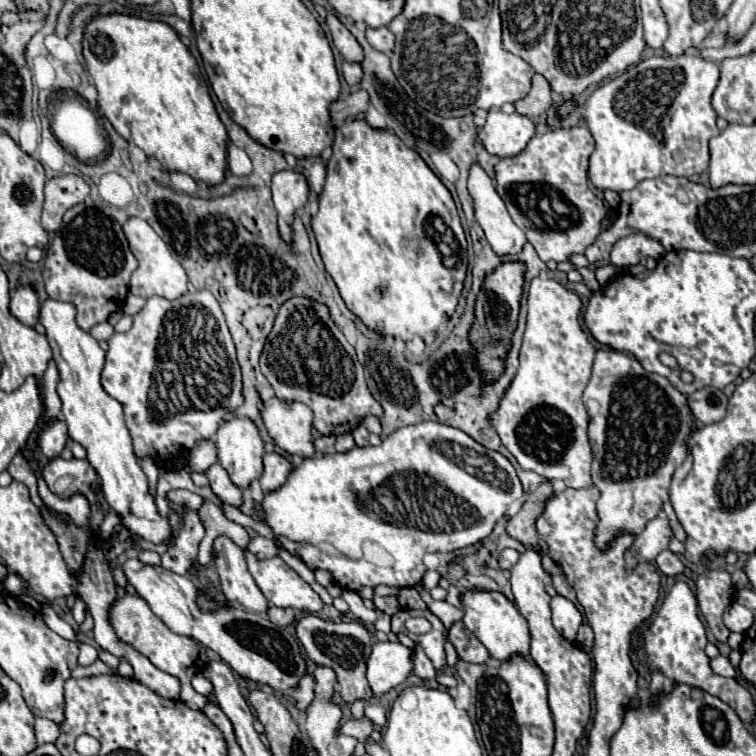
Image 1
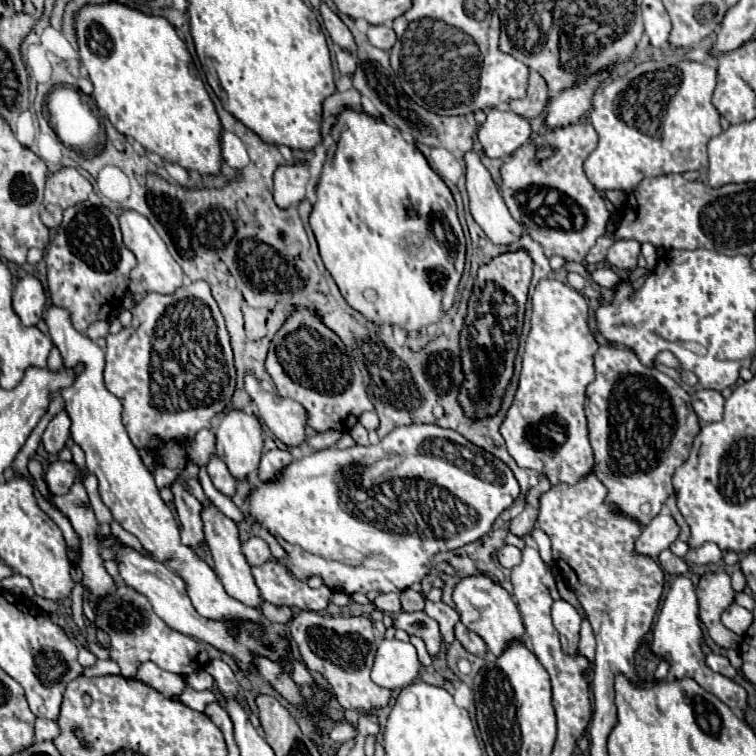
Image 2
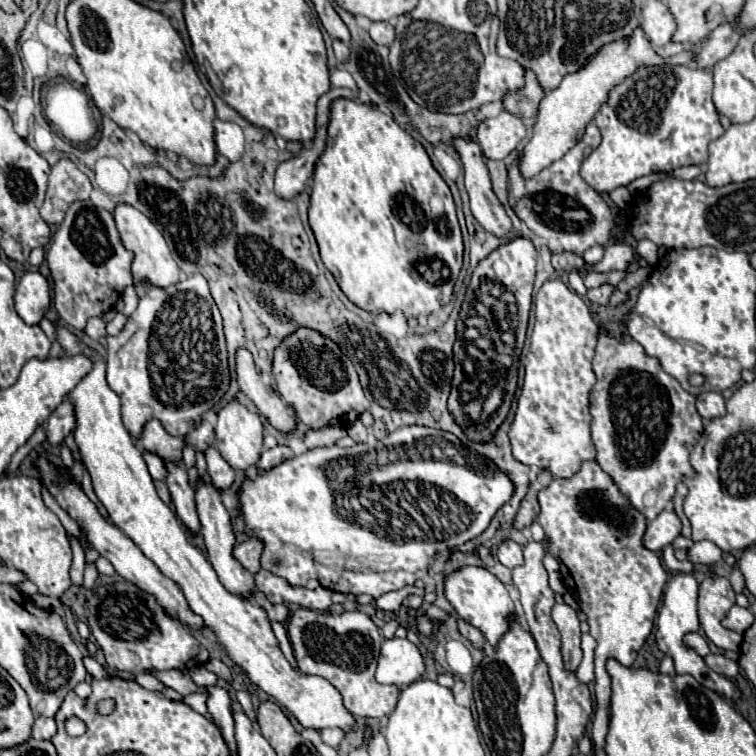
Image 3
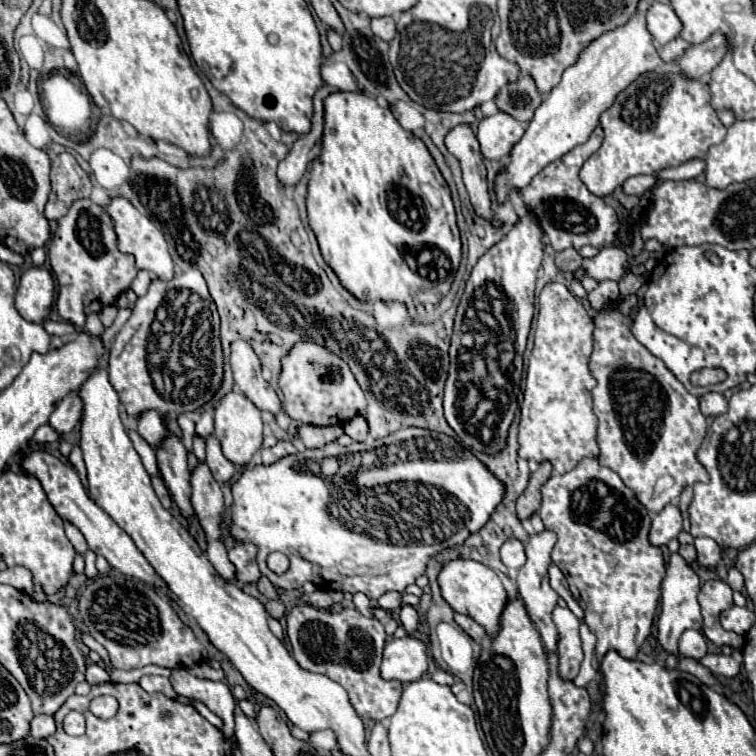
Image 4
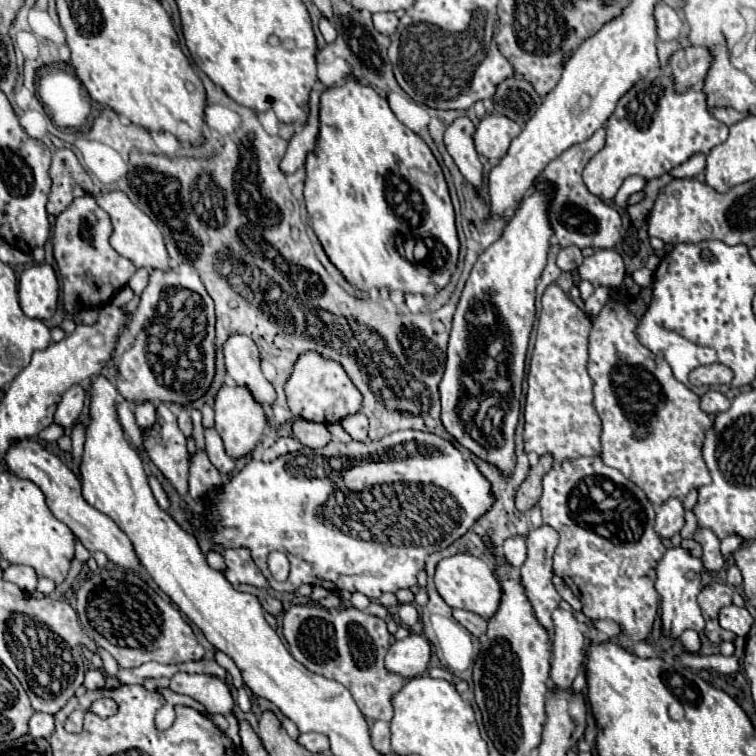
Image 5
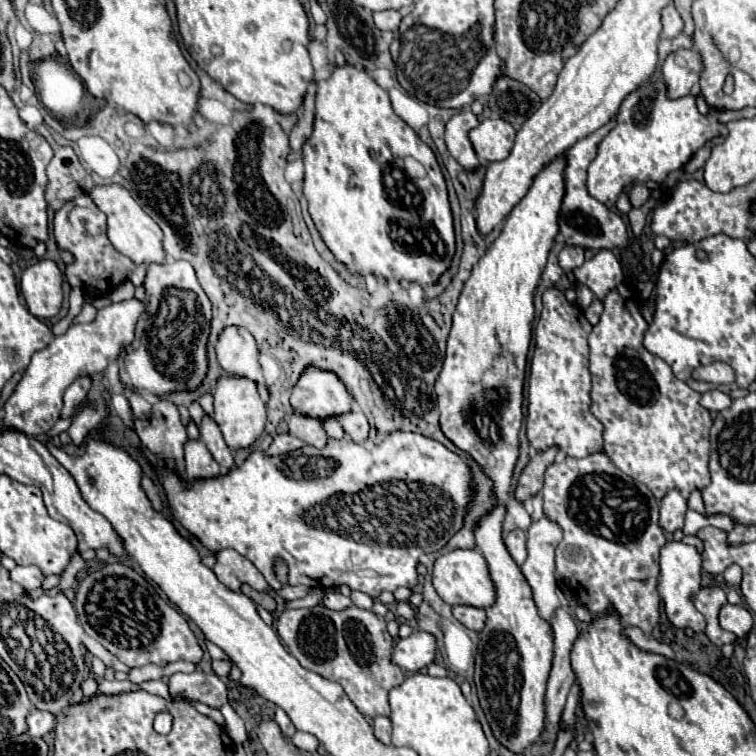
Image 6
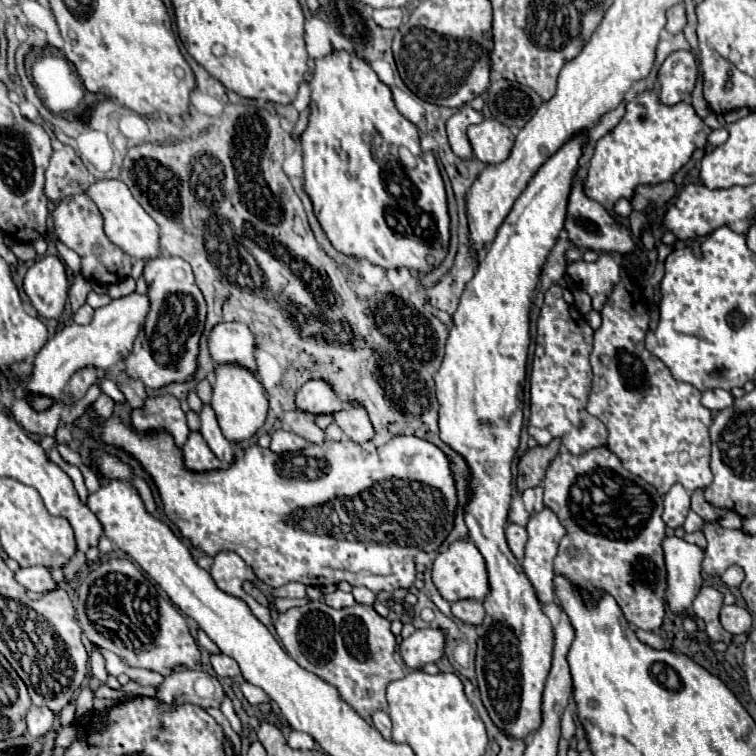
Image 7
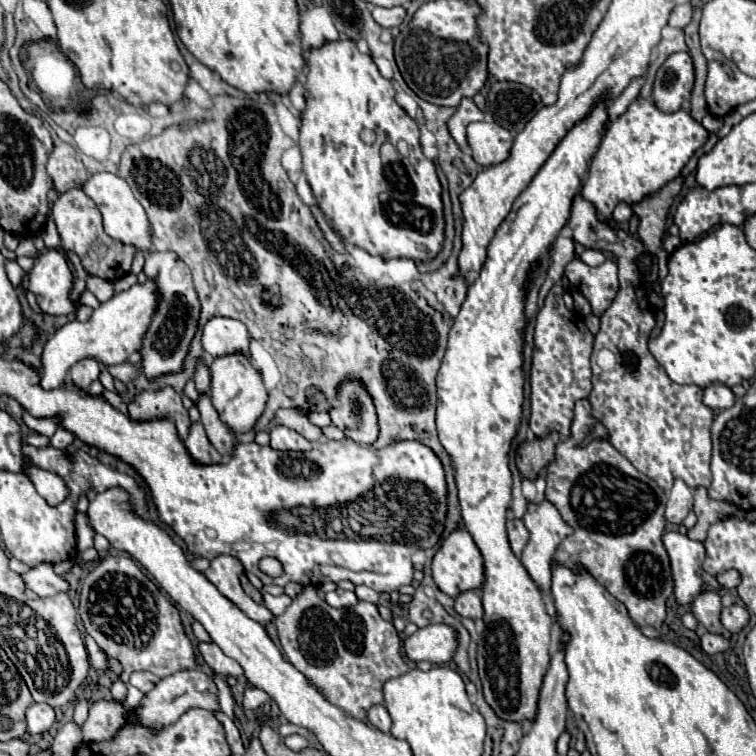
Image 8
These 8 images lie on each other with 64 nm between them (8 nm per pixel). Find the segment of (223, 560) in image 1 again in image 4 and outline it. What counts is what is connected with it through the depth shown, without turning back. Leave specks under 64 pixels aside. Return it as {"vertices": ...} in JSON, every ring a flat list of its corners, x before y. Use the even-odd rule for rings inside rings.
{"vertices":[[198,464,198,468,192,472,192,506,196,510,196,516,200,518,200,524,206,534,208,550,206,556,210,564,216,568,216,572,236,584,236,566,228,560,228,552,222,542,222,516,224,516,224,498,222,488,210,474,210,468,206,464]]}

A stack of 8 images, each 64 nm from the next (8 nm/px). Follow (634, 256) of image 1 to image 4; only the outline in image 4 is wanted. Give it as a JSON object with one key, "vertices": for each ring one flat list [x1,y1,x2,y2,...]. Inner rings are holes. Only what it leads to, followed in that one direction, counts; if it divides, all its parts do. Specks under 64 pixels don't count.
{"vertices":[[606,246,594,258,584,258,582,268,594,280,620,280,628,268,628,254,618,246]]}

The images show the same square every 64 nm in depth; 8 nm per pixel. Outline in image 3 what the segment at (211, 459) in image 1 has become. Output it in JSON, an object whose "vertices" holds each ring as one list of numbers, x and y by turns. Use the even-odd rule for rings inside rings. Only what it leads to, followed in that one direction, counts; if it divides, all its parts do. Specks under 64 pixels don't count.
{"vertices":[[202,420,200,426,198,426,196,430,192,430,184,440,186,440,186,444,190,444,196,452,204,452,206,448,210,448,210,446,214,444,216,436,214,436,212,426,210,426,206,420]]}

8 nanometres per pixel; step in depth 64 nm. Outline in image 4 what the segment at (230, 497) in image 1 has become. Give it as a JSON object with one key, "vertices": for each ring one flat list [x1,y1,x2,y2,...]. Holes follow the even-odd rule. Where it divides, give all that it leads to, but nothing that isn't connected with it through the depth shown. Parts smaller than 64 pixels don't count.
{"vertices":[[214,436,206,438,206,464,218,482,230,482,236,472,236,466,224,458,220,442]]}

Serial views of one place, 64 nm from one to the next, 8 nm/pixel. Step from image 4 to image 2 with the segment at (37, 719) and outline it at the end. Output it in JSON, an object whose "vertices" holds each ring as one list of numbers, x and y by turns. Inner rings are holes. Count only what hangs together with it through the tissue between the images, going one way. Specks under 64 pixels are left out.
{"vertices":[[36,718,36,742,44,742,44,740,54,740,60,734,60,728,54,720,48,718]]}

